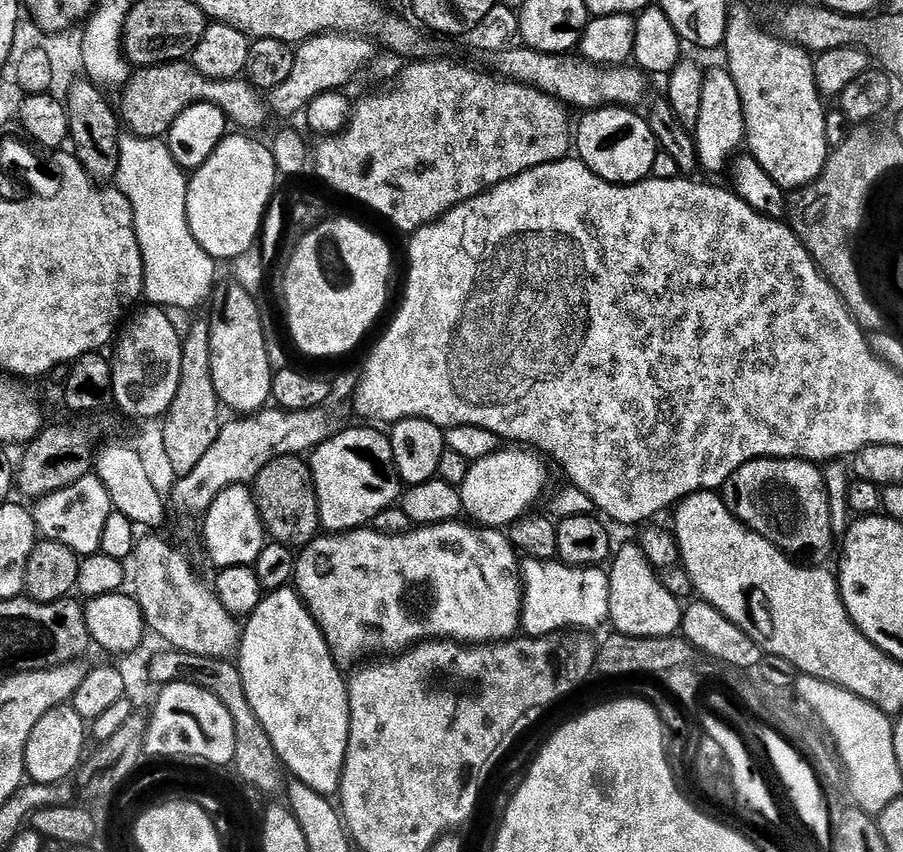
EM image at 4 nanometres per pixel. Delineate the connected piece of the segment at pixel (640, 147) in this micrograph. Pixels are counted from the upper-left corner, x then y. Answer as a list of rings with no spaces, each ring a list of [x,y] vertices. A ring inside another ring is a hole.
[[[594,108],[584,116],[574,128],[574,148],[578,159],[598,178],[610,184],[639,184],[652,176],[652,167],[658,153],[656,136],[649,121],[639,116],[639,111],[631,108]]]

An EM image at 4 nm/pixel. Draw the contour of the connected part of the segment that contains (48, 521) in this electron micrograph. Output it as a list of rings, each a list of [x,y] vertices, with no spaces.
[[[89,474],[78,478],[78,482],[62,490],[39,497],[35,504],[36,508],[31,509],[31,514],[36,523],[37,533],[43,539],[58,542],[81,558],[100,552],[102,530],[106,528],[106,518],[110,518],[114,509],[110,494],[99,476]]]

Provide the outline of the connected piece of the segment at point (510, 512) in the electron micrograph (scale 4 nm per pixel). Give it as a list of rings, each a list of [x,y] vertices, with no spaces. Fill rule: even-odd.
[[[508,446],[504,450],[492,451],[475,461],[469,467],[472,469],[465,474],[464,481],[458,484],[464,512],[472,515],[471,519],[477,525],[497,530],[507,529],[520,516],[529,515],[544,488],[544,464],[540,461],[539,451],[524,446]]]

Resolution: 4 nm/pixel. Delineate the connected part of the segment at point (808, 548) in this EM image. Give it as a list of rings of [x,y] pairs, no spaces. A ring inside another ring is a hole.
[[[761,458],[759,460],[751,460],[743,464],[737,470],[734,477],[734,485],[736,484],[736,492],[727,493],[726,500],[733,512],[739,520],[752,529],[760,536],[766,537],[772,544],[776,544],[783,551],[793,558],[808,558],[804,556],[824,556],[828,552],[828,547],[832,544],[832,504],[828,501],[828,488],[824,485],[824,476],[819,472],[817,465],[811,460],[798,460],[795,458]]]

